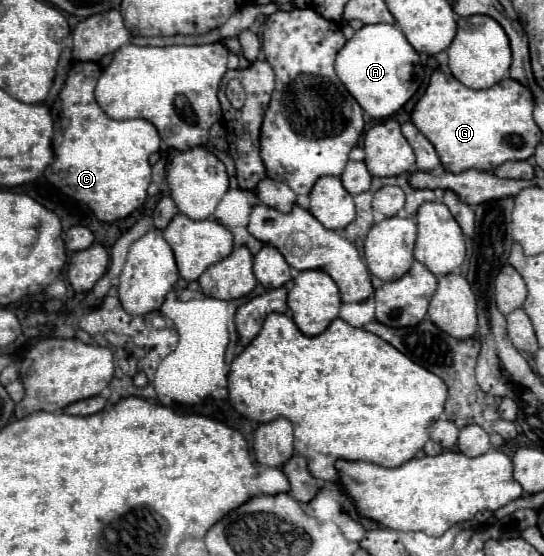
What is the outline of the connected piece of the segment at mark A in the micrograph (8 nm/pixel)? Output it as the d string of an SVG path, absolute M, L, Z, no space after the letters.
M390 23L364 25L340 49L336 57L336 73L358 101L358 105L376 119L390 117L418 91L424 81L424 67L420 53L410 47L400 27Z

